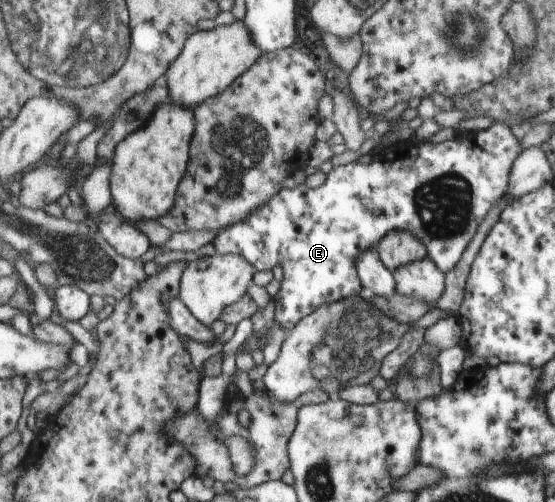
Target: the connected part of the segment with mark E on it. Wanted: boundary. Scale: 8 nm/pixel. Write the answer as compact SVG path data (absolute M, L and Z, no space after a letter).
M494 122L492 126L479 131L470 131L458 133L457 137L453 140L446 140L441 143L424 143L420 146L394 146L394 148L386 148L380 152L378 160L371 160L370 164L361 164L358 161L346 165L339 165L332 167L331 171L327 174L327 179L322 186L311 189L304 182L291 184L284 187L279 193L276 193L266 205L260 209L254 209L243 221L237 222L235 225L228 227L222 231L216 239L213 240L212 245L217 249L218 254L241 254L248 262L256 263L256 270L270 270L274 267L283 268L283 279L278 293L274 297L275 301L275 322L283 326L290 332L298 321L302 321L310 313L314 312L320 306L345 299L346 297L353 297L358 295L362 286L359 275L356 272L354 259L360 252L368 248L378 246L378 242L382 240L386 233L392 232L394 229L407 230L413 235L416 235L427 246L428 257L430 257L445 274L452 270L456 263L460 260L464 249L470 244L470 240L474 236L476 229L480 226L482 220L488 210L492 208L492 204L496 204L504 194L506 188L509 188L509 180L511 178L513 166L516 160L521 156L523 146L521 140L518 139L510 127L504 123Z

